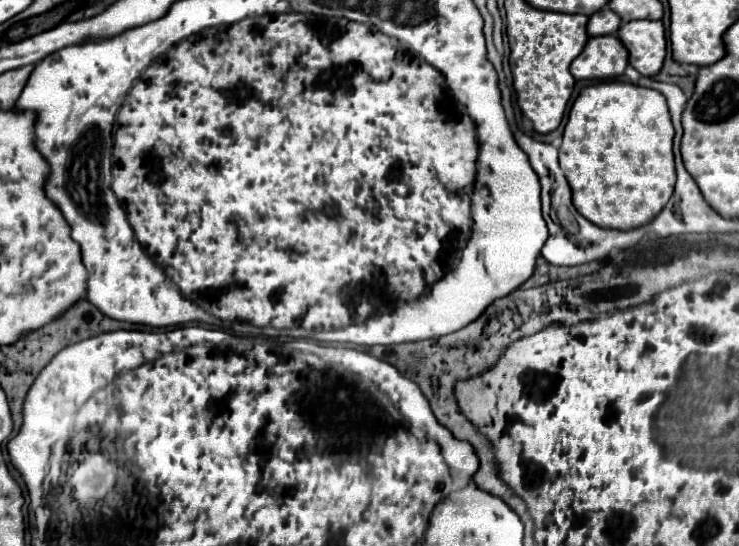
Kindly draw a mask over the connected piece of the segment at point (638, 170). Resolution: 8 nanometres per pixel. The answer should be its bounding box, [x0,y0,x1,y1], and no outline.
[559,82,673,230]

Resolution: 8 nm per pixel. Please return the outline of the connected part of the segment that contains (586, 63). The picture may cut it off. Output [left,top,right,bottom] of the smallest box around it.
[571,34,629,80]

